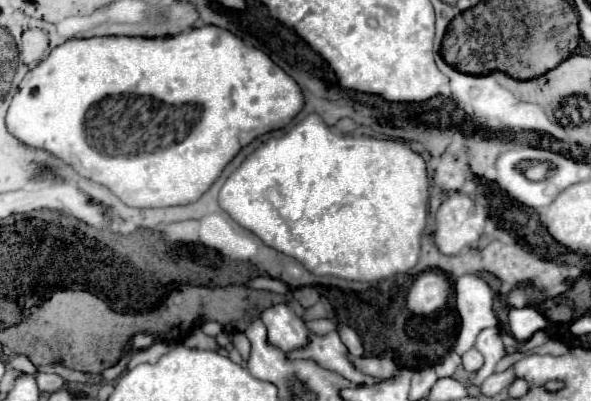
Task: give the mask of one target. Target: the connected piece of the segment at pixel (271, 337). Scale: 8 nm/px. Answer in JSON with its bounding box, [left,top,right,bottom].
[261,305,309,353]

